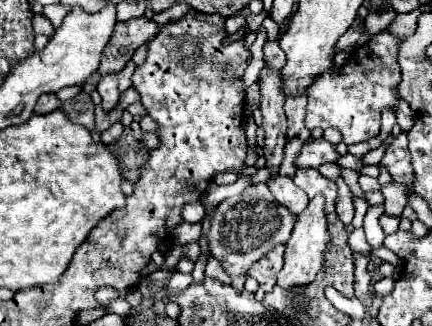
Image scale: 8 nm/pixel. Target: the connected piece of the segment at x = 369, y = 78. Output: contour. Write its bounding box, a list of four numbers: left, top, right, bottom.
[305,34,401,144]

